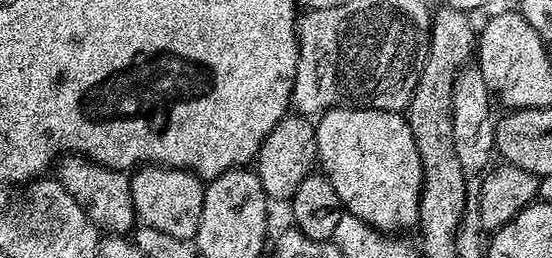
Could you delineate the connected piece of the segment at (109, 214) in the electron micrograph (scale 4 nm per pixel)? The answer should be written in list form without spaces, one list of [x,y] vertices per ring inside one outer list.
[[[73,153],[61,157],[55,170],[55,181],[59,182],[62,188],[66,188],[70,196],[74,196],[78,208],[86,212],[86,216],[96,225],[97,230],[108,236],[124,236],[137,225],[130,178],[125,171],[111,170],[109,166],[100,166],[97,162],[85,158],[83,154]]]

